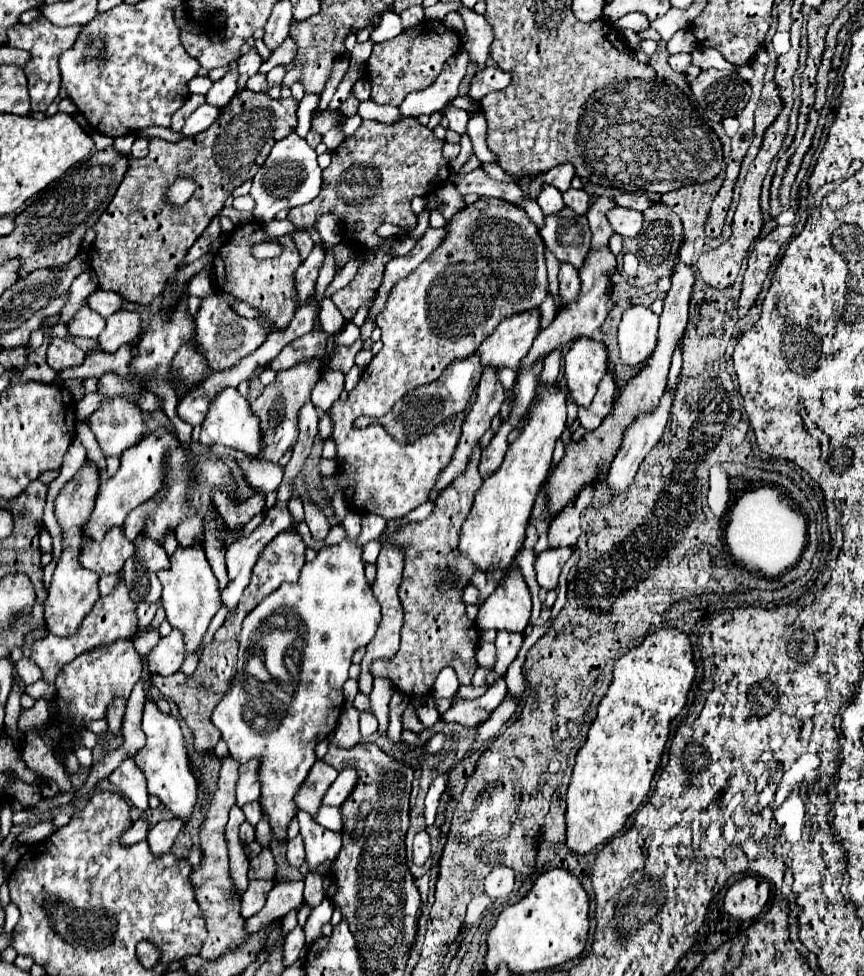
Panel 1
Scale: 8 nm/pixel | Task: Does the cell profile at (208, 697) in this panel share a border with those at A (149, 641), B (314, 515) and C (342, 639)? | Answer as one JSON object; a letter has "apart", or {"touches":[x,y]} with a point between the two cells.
{"A":"apart","B":"apart","C":{"touches":[216,706]}}

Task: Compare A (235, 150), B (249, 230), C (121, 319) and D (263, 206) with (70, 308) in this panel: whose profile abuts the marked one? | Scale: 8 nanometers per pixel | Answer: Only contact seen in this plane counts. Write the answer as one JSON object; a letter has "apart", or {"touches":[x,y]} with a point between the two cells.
{"A":{"touches":[96,277]},"B":"apart","C":"apart","D":"apart"}

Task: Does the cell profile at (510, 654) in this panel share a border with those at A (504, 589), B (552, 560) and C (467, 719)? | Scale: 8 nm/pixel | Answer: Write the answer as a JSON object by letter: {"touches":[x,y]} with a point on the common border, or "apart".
{"A":{"touches":[510,632]},"B":"apart","C":{"touches":[496,681]}}

